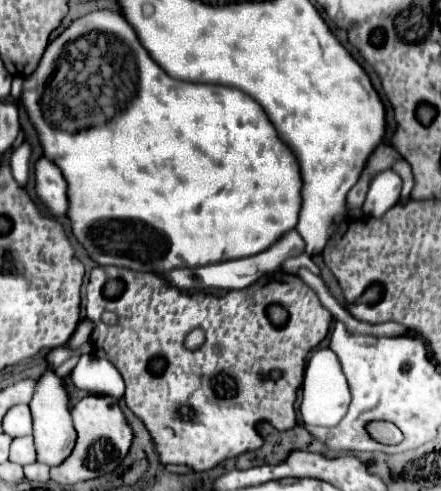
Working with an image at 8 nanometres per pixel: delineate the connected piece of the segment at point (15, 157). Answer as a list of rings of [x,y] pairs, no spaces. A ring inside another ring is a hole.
[[[24,142],[22,146],[18,146],[12,154],[10,166],[12,166],[12,174],[20,186],[26,186],[26,182],[28,182],[30,158],[32,158],[32,144],[30,142]]]

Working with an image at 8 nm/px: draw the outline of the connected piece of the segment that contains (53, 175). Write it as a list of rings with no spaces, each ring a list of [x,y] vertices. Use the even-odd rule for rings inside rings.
[[[48,158],[36,162],[36,194],[54,216],[64,216],[68,210],[66,180],[58,166]]]

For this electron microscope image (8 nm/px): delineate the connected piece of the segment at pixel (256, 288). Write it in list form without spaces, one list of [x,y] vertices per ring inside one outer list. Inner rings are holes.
[[[96,266],[90,272],[86,298],[88,318],[98,324],[94,332],[94,346],[102,350],[122,374],[126,382],[126,406],[150,430],[162,464],[184,464],[198,472],[210,470],[216,464],[244,452],[258,450],[264,444],[256,428],[260,422],[270,422],[280,432],[296,426],[294,402],[304,380],[306,356],[326,338],[332,320],[330,312],[320,304],[316,292],[298,276],[284,272],[268,274],[266,280],[256,282],[246,290],[232,290],[224,296],[214,296],[182,294],[150,272]],[[276,304],[288,312],[288,320],[278,326],[268,316],[268,308]],[[106,310],[120,316],[116,326],[102,324],[100,316]],[[194,328],[204,330],[206,342],[198,350],[188,350],[184,346],[184,338]]]

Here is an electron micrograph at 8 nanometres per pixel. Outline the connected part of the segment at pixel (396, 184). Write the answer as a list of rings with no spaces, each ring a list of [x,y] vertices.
[[[388,168],[374,177],[370,188],[366,194],[366,214],[380,218],[386,210],[390,210],[398,202],[402,178]]]

